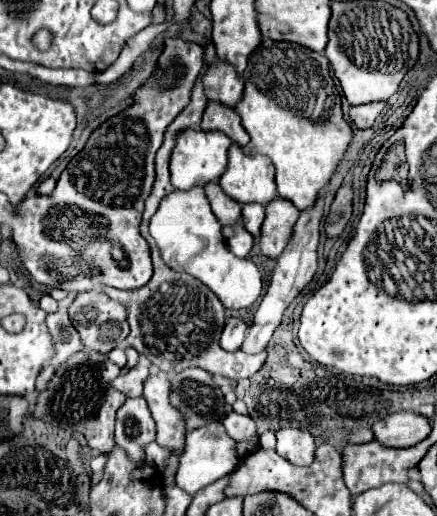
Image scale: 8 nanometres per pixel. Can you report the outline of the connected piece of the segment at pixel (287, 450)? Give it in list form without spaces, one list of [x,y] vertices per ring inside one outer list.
[[[280,429],[276,433],[276,453],[296,467],[308,467],[314,459],[314,437],[304,429]]]

